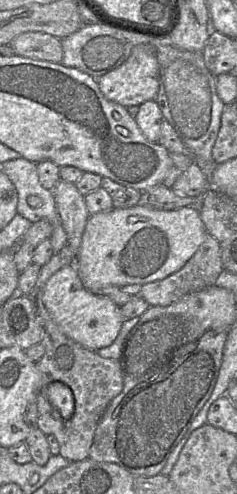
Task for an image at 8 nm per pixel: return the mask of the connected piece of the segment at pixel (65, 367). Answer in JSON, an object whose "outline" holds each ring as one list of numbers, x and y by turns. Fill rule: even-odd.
{"outline":[[66,244,58,253,41,267,35,286,28,295,33,303,43,328,41,343,45,348,42,358,36,362,40,372,40,384,37,390,37,425,45,435,54,435,59,444,59,455,70,462,88,458,96,427,111,401,123,389,123,373,119,360,107,359,96,352,81,346,64,334,51,317,44,305,43,294,47,281,65,266,74,266,75,251],[59,381,67,385,73,393,75,407,70,419,65,420,52,406,47,397,47,387,51,382]]}

